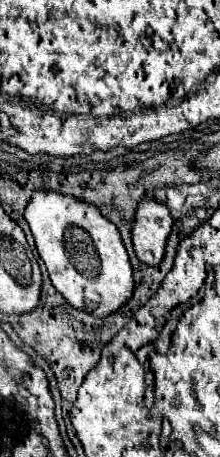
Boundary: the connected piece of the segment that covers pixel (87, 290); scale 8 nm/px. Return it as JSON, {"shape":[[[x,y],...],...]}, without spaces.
{"shape":[[[35,191],[25,209],[25,221],[29,223],[37,251],[47,265],[53,287],[71,307],[103,319],[129,301],[135,289],[129,255],[119,229],[107,221],[97,207],[71,195]]]}

